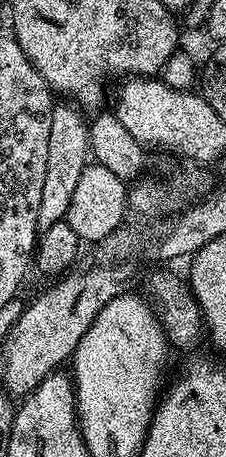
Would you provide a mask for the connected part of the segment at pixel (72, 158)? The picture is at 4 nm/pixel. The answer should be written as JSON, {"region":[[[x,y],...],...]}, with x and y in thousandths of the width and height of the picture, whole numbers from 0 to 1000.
{"region":[[[305,219],[257,221],[226,245],[226,298],[208,298],[208,379],[190,385],[190,422],[173,435],[168,505],[226,499],[226,490],[261,490],[301,479],[314,429],[332,429],[332,409],[350,405],[367,385],[367,368],[398,361],[398,269],[372,254],[381,256]]]}

